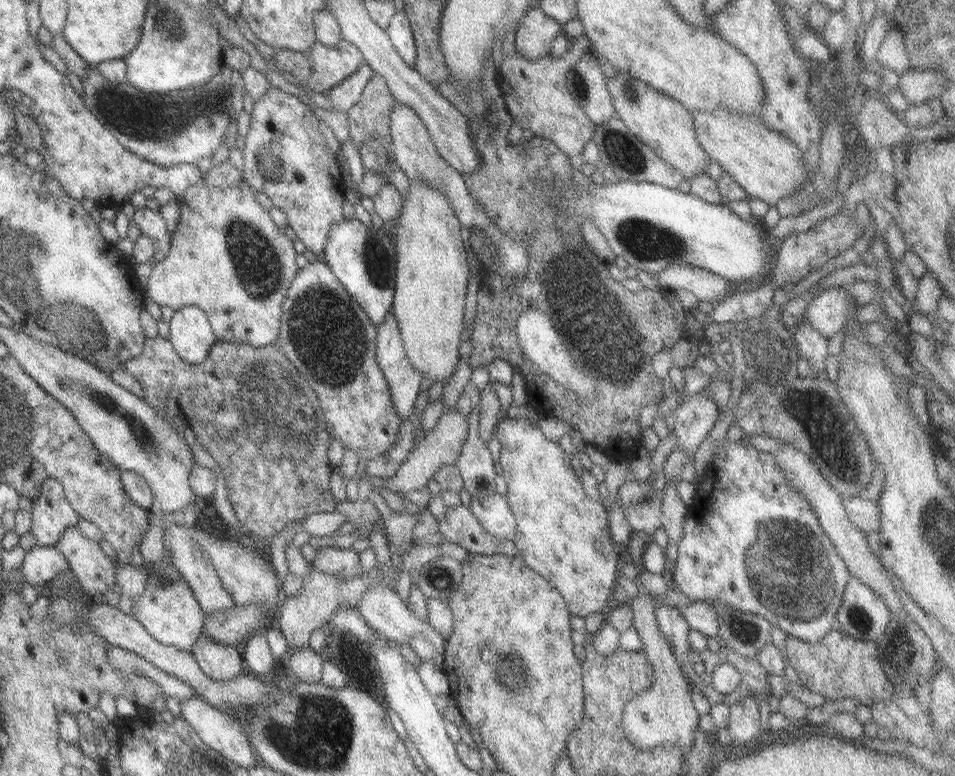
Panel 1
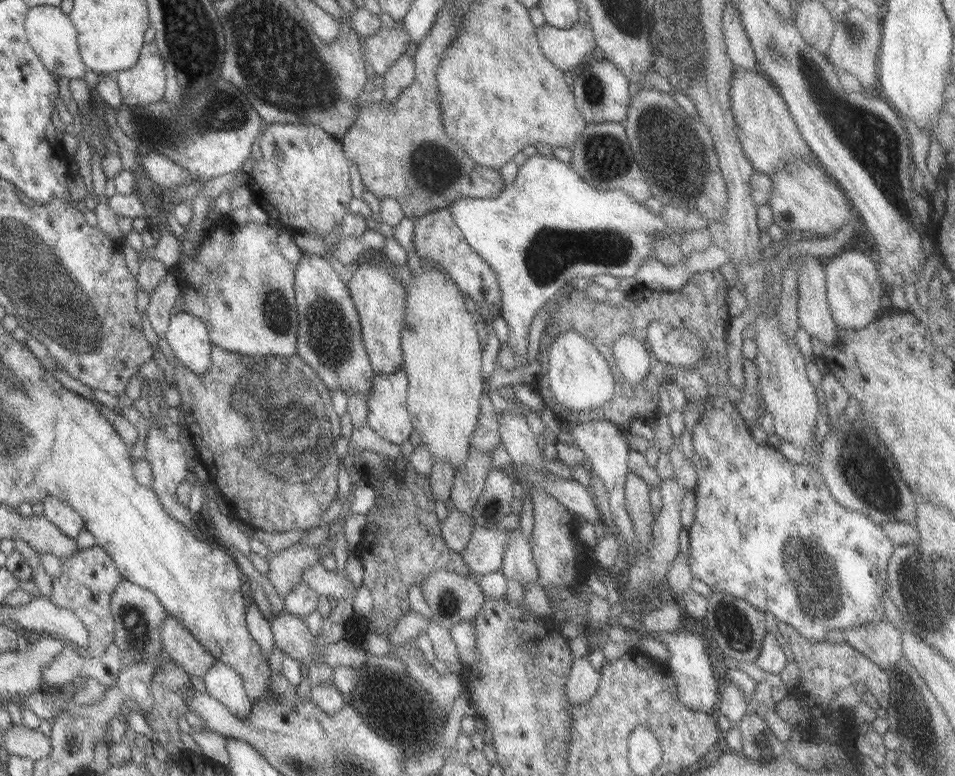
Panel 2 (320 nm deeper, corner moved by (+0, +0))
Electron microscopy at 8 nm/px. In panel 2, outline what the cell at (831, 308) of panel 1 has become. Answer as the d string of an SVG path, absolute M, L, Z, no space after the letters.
M860 251L844 252L841 256L823 262L826 278L826 301L831 318L839 329L859 329L873 322L881 312L881 298L884 292L876 264Z

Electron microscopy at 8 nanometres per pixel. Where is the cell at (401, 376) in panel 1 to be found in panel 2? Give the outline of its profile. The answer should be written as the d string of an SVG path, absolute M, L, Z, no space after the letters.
M401 368L391 374L375 374L366 396L367 424L391 444L401 444L412 432L406 411L406 383Z

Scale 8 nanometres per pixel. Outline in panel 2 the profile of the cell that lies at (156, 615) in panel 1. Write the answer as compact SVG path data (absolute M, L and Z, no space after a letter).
M168 614L160 624L159 636L163 652L169 661L181 668L187 675L202 678L214 659L203 646L185 630L181 623Z

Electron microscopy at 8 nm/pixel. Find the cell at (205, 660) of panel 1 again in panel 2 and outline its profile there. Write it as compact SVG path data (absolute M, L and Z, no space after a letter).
M213 662L207 673L203 675L206 694L223 705L233 717L247 719L251 703L243 689L241 678L229 667Z

